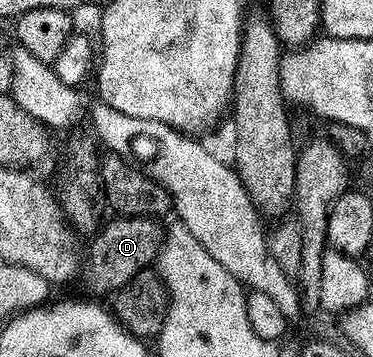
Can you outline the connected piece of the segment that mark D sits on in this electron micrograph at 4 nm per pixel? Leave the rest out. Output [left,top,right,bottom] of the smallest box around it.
[85,218,165,296]

